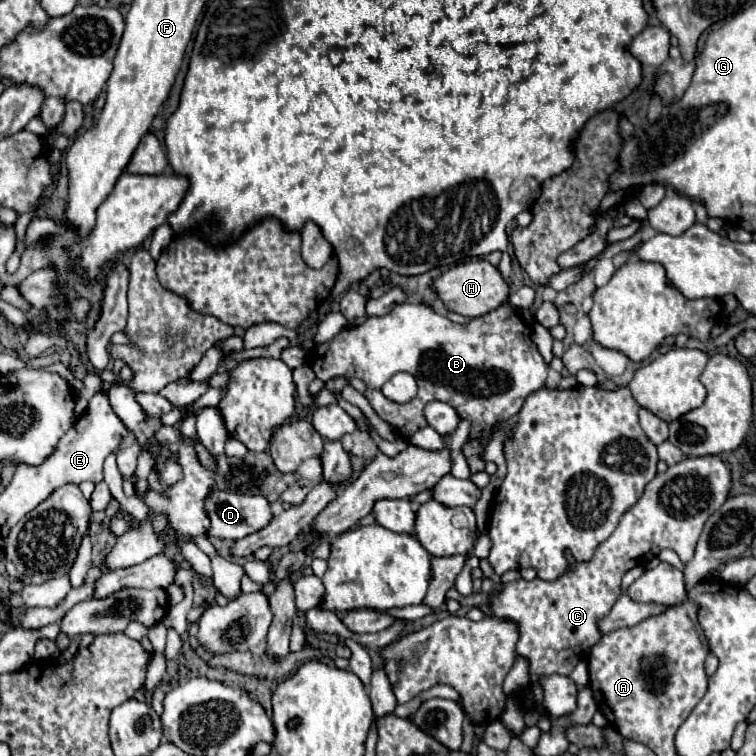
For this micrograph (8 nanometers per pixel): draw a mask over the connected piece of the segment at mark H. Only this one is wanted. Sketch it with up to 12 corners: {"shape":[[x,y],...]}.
{"shape":[[486,259],[448,269],[432,291],[468,319],[510,293]]}

